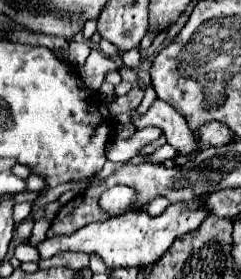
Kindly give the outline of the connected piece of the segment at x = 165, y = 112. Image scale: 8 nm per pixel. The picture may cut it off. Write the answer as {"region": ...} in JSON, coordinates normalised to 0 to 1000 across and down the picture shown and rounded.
{"region":[[[660,351],[627,373],[627,387],[602,409],[552,401],[544,437],[560,444],[560,459],[602,459],[602,452],[668,459],[676,480],[693,487],[693,516],[734,530],[751,552],[793,552],[809,530],[826,530],[826,516],[809,516],[817,509],[809,487],[776,459],[768,423],[743,401],[726,401],[710,373],[668,366]]]}

